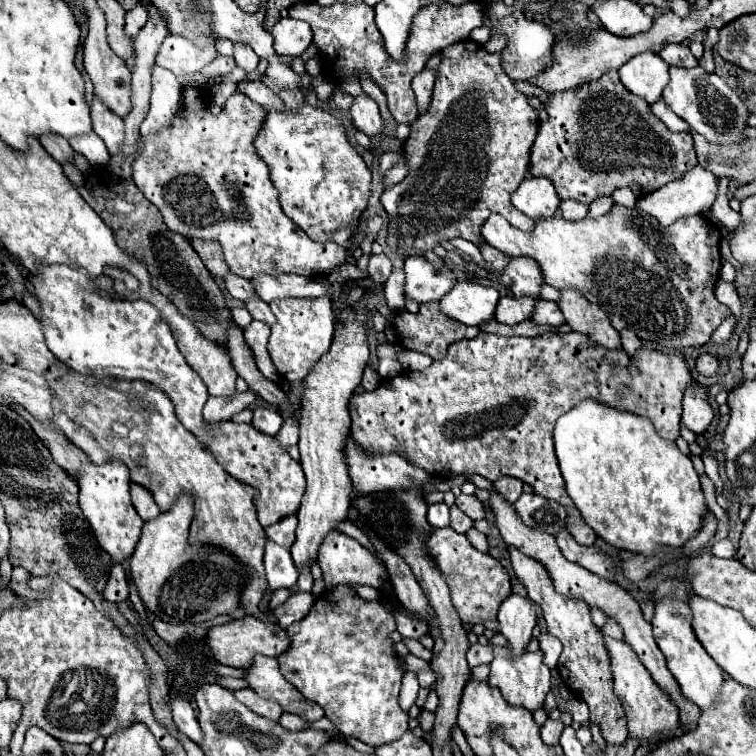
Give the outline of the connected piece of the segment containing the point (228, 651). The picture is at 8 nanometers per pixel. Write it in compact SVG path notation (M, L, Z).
M242 617L224 625L216 625L208 629L206 635L208 647L212 651L212 657L228 667L238 667L238 669L246 669L252 663L254 655L268 655L268 657L278 657L280 653L284 653L284 649L290 645L286 631L276 625L276 623L260 623L256 617Z

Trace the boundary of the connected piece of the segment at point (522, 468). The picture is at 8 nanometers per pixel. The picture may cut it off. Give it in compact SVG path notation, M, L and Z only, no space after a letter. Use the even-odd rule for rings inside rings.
M480 331L478 337L474 339L462 339L462 341L456 341L454 345L448 347L448 355L442 359L442 361L434 361L428 369L424 371L404 371L400 373L398 377L394 379L384 379L374 391L362 391L358 395L352 395L350 397L350 403L348 403L348 413L352 417L352 439L354 443L364 449L364 453L372 453L372 455L388 455L388 453L398 453L398 455L404 455L406 453L406 459L422 469L426 469L431 475L440 475L451 477L456 475L482 475L490 481L496 481L500 477L516 477L524 483L528 483L536 495L540 497L546 497L546 499L554 499L558 501L560 505L566 507L566 513L568 513L568 521L566 521L566 529L568 533L580 543L580 545L594 545L596 541L596 533L592 531L592 527L586 525L586 521L580 517L578 509L572 505L572 501L568 499L566 495L566 489L564 489L564 479L560 475L560 469L554 467L554 443L552 443L552 429L554 429L554 423L560 415L568 413L572 407L576 407L582 399L594 399L598 403L604 403L608 407L614 407L614 409L620 409L620 411L628 411L628 413L636 413L640 417L646 417L652 421L656 433L662 437L662 439L668 439L668 441L674 441L678 435L680 435L680 415L682 415L682 395L684 395L684 389L688 385L696 383L686 367L686 359L682 357L682 353L674 353L674 355L664 355L664 353L656 353L652 349L638 349L634 357L628 359L626 351L624 349L616 349L616 351L606 351L604 347L596 347L596 345L590 345L590 341L586 337L582 337L580 333L544 333L540 337L496 337L492 333L484 333Z

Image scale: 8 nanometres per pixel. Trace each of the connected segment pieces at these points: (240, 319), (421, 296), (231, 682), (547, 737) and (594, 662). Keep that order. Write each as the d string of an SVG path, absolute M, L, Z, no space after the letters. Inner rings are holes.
M240 307L240 309L232 309L232 319L240 329L244 329L252 321L252 315L248 313L246 307Z
M408 257L404 273L404 297L416 303L438 301L456 283L456 277L448 267L444 271L436 271L424 257Z
M216 677L218 685L230 689L230 691L236 691L236 689L244 689L248 687L248 683L244 679L234 679L234 677Z
M548 719L548 721L542 725L542 729L540 729L540 737L542 737L542 741L544 741L546 745L558 745L558 739L560 739L562 729L564 729L564 725L562 725L560 719L558 719L558 721Z
M510 547L510 561L512 561L512 569L514 569L516 577L526 587L528 597L536 605L540 605L548 633L562 641L564 649L562 649L562 655L558 661L558 671L560 671L562 683L574 693L574 697L588 703L590 721L600 727L604 741L608 745L622 745L628 737L626 717L624 717L620 699L612 691L610 657L606 651L606 643L602 639L602 631L590 619L590 609L586 605L580 605L580 601L572 601L570 597L560 597L552 589L552 581L548 581L548 571L538 561L524 557L524 553L520 553L518 549L512 549L512 547Z

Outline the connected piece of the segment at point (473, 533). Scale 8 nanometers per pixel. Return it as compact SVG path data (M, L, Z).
M472 527L472 529L466 533L466 537L468 537L468 541L472 543L472 547L476 547L478 551L482 551L482 553L488 551L488 541L486 541L486 537L484 537L478 529Z

